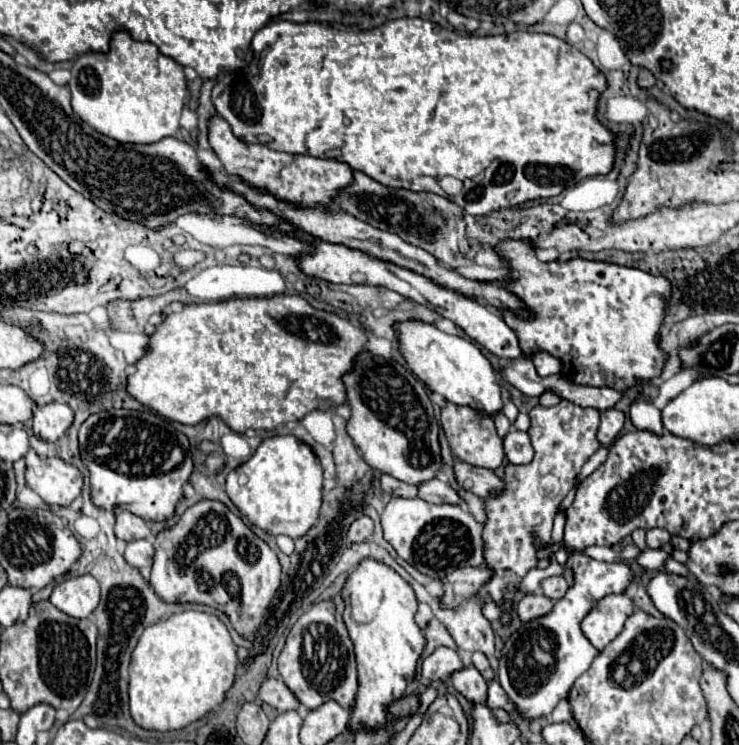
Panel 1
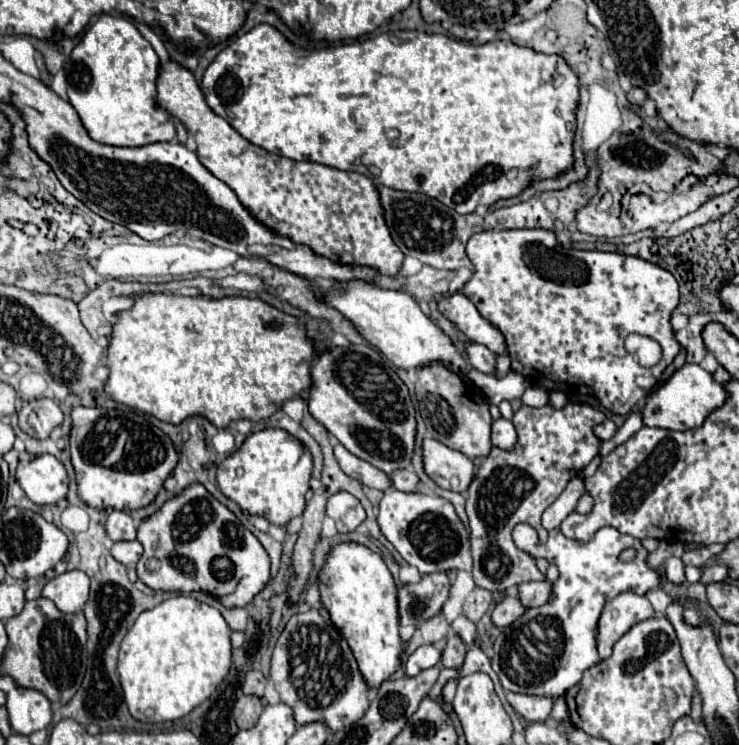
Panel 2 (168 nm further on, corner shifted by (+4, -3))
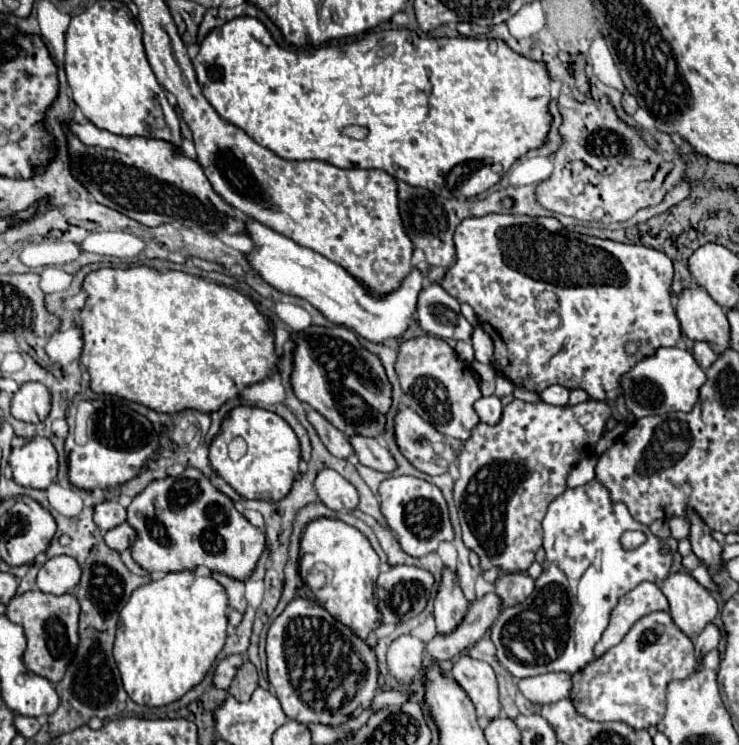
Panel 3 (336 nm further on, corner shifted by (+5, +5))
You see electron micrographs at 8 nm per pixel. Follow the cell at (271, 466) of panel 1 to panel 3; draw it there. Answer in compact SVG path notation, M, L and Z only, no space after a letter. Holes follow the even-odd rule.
M238 405L234 407L222 421L220 433L210 443L210 465L214 471L240 495L246 499L260 499L260 501L280 501L288 495L288 489L292 487L292 481L298 473L300 463L300 443L290 429L290 425L276 413ZM236 435L242 435L248 443L248 451L238 461L232 461L228 457L228 443Z

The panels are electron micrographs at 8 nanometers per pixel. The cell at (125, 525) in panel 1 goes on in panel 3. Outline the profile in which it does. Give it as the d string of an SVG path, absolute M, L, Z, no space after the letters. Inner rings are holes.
M102 501L94 507L94 523L102 531L108 531L124 521L126 521L126 509L118 501Z

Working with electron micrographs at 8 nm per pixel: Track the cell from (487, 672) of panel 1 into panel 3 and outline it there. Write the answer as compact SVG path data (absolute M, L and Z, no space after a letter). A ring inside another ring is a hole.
M462 655L452 667L452 677L476 705L476 713L482 723L500 715L496 675L486 661Z

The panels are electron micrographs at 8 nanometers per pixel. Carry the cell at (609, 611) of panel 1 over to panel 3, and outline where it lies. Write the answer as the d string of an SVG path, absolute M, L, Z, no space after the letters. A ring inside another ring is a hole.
M640 583L636 589L628 591L624 597L620 597L616 609L612 611L610 625L602 633L602 639L594 647L594 655L600 657L610 647L618 645L624 635L630 631L630 627L644 615L652 611L668 611L668 599L660 591L656 583Z

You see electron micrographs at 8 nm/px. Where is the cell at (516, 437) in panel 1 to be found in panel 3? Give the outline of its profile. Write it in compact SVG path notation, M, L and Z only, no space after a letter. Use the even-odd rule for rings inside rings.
M490 395L490 397L480 397L474 403L474 411L480 417L480 421L494 425L496 421L500 421L500 413L502 413L502 403L498 397Z

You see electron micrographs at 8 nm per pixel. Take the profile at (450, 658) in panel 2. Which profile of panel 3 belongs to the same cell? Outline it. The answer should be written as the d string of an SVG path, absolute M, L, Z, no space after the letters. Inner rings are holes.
M450 567L442 569L442 581L434 599L434 617L440 633L450 633L462 621L468 611L468 599L460 589L460 581L456 571Z

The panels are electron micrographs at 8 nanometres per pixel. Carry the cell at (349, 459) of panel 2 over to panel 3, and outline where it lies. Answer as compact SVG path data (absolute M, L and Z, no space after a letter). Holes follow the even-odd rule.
M308 409L308 411L306 411L306 417L308 417L308 421L310 421L312 427L316 429L318 437L322 439L322 443L326 445L326 449L328 449L332 455L336 455L336 457L340 457L340 459L346 459L348 455L352 455L352 447L348 445L346 435L344 435L342 431L338 431L328 419L324 419L324 417L322 417L318 411L314 411L314 409Z

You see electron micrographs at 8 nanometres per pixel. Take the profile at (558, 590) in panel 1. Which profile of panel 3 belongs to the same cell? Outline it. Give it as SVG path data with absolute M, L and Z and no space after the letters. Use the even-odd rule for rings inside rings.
M500 573L494 591L502 601L502 607L522 603L534 591L534 579L526 573Z

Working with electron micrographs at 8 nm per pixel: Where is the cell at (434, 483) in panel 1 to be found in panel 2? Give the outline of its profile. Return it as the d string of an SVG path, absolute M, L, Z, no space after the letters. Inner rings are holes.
M401 469L401 473L393 473L391 479L393 479L393 487L399 489L399 491L419 493L421 481L419 481L419 477L411 469Z

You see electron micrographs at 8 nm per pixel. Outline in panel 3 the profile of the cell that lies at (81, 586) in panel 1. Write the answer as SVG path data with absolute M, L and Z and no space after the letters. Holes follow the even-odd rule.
M68 555L48 559L38 571L38 589L52 595L70 593L80 583L80 565Z

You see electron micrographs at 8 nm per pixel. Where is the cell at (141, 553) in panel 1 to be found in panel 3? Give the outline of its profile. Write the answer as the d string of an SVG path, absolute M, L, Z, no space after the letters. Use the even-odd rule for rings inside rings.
M120 523L120 525L116 525L116 527L112 527L112 529L108 529L104 533L106 545L110 549L116 549L118 553L122 553L124 549L128 549L134 539L136 539L136 533L134 533L134 529L128 523Z

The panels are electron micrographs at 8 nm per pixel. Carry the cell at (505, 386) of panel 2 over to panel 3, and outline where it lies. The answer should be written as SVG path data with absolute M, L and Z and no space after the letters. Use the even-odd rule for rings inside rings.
M458 341L456 347L454 347L454 351L458 353L458 357L460 357L462 361L466 361L466 363L474 361L474 351L472 351L472 345L470 345L468 341Z

